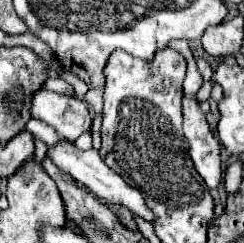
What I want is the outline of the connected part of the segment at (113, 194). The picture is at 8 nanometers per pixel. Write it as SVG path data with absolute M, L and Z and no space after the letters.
M59 143L57 147L51 147L51 149L49 149L49 155L51 155L53 163L55 163L61 171L67 171L69 175L73 175L77 183L81 183L83 187L87 187L87 189L89 189L95 197L99 197L101 201L107 201L107 203L111 203L111 205L121 205L121 207L129 209L131 213L135 213L137 217L145 219L147 223L153 223L153 221L155 221L155 215L153 215L153 211L145 205L145 199L143 199L143 195L139 193L139 189L127 185L119 173L115 173L113 169L109 169L109 167L103 163L103 159L101 159L101 155L99 155L97 149L79 151L73 143Z

